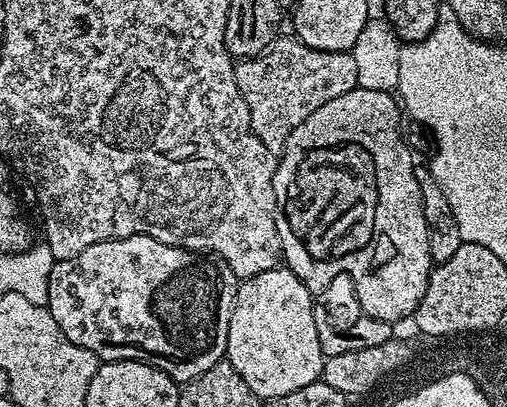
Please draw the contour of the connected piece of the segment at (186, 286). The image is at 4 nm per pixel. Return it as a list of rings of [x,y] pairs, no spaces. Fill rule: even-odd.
[[[139,234],[119,240],[96,242],[96,246],[88,246],[88,250],[80,250],[80,254],[76,254],[76,258],[55,260],[52,274],[48,278],[48,298],[45,305],[49,308],[52,318],[56,318],[56,326],[60,326],[60,330],[64,330],[67,338],[76,342],[76,346],[84,346],[84,350],[92,350],[92,354],[96,354],[99,361],[139,360],[145,364],[151,364],[153,368],[159,368],[161,372],[168,374],[168,378],[172,378],[175,384],[183,386],[224,359],[228,346],[228,326],[232,318],[239,283],[238,276],[232,274],[229,266],[213,255],[192,252],[189,248],[177,248],[151,236]]]

